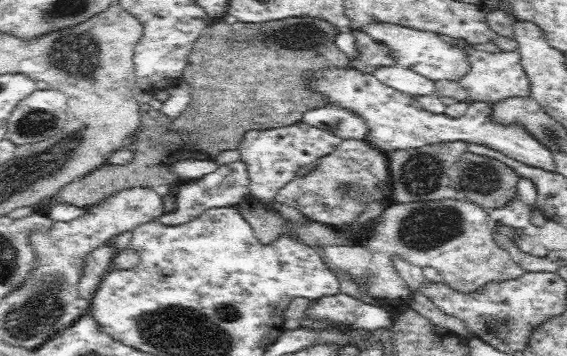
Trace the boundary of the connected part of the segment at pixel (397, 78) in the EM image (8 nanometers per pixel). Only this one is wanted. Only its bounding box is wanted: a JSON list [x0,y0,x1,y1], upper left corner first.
[374,66,437,98]

